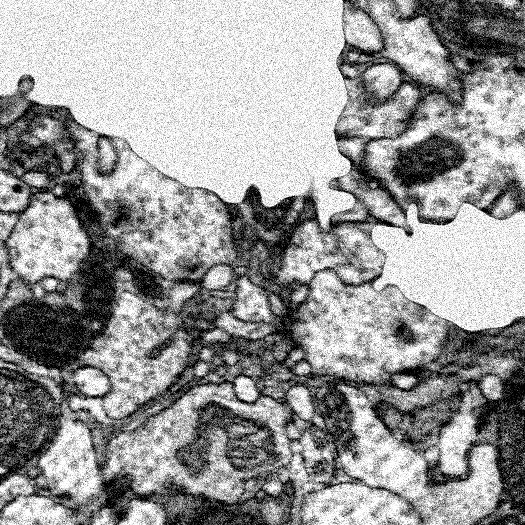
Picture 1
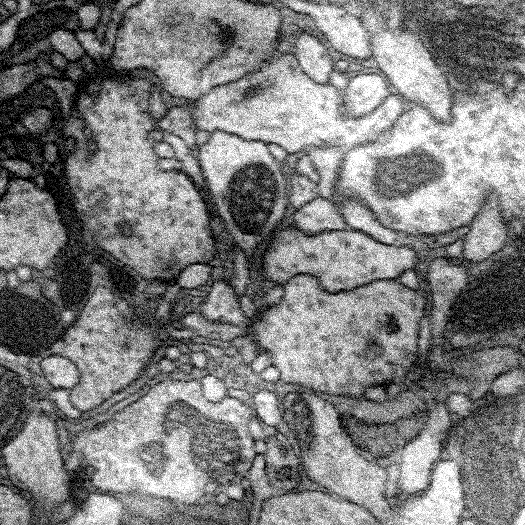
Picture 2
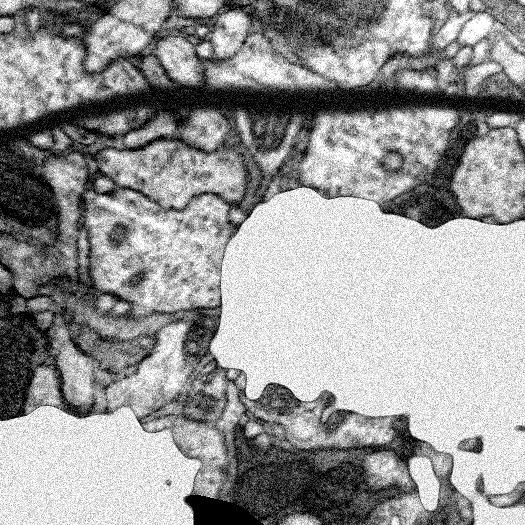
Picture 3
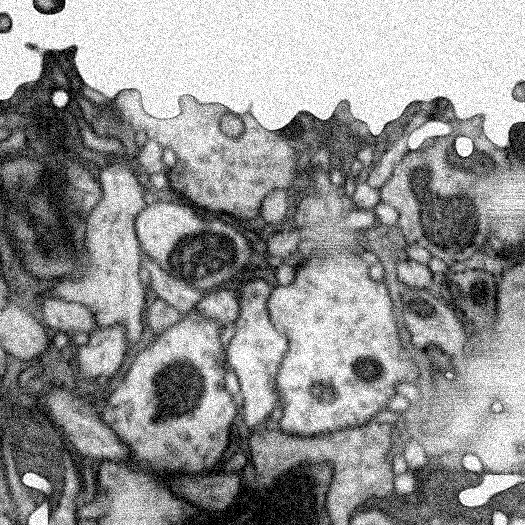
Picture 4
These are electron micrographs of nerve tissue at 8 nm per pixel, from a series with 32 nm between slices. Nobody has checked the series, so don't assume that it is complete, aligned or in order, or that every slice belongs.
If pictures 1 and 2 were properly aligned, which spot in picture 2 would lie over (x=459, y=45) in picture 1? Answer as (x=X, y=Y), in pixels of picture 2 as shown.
(x=449, y=59)

